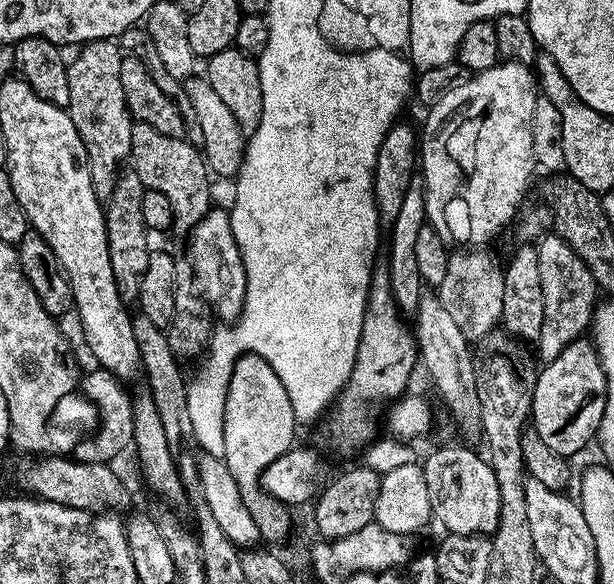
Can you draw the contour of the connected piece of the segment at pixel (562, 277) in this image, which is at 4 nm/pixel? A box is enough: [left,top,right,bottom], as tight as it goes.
[536,234,598,361]

